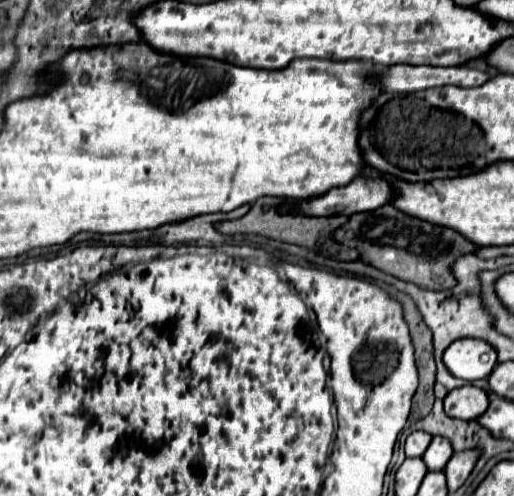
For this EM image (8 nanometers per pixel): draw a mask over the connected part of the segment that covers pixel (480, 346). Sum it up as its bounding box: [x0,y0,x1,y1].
[444,337,496,381]

